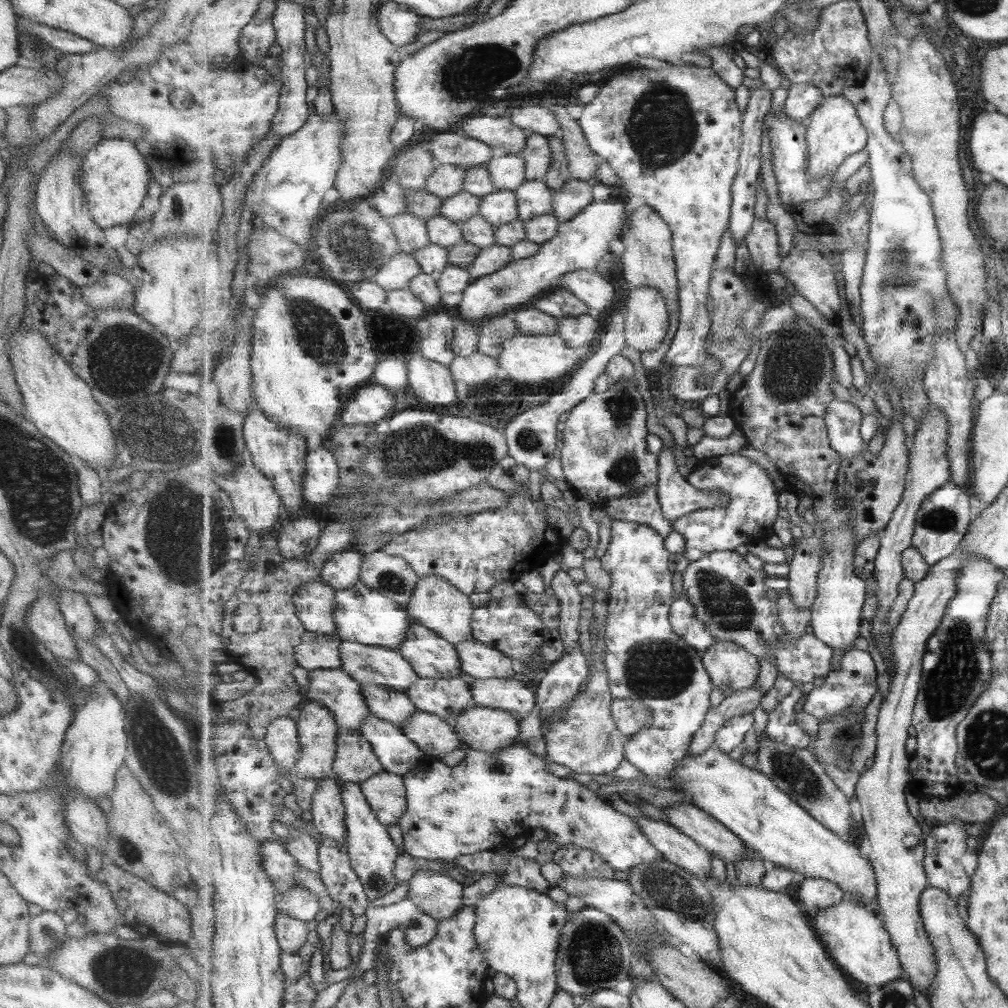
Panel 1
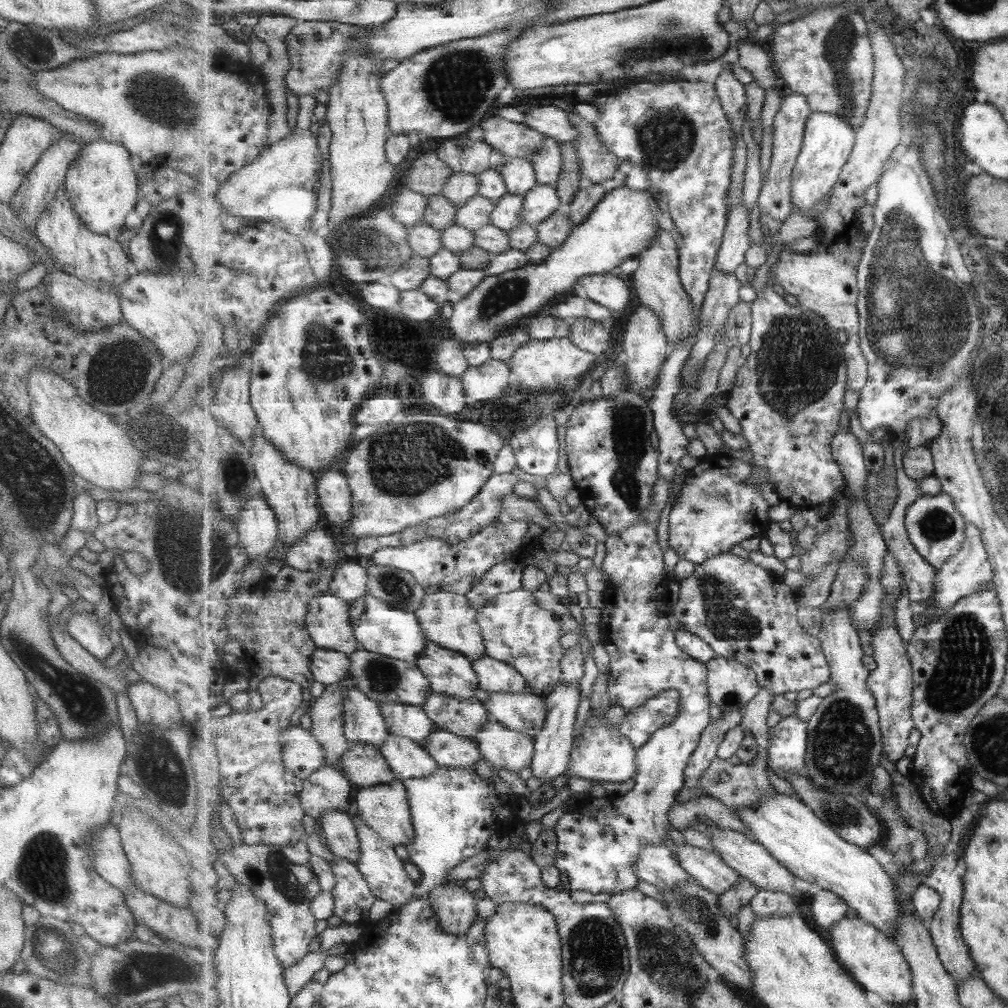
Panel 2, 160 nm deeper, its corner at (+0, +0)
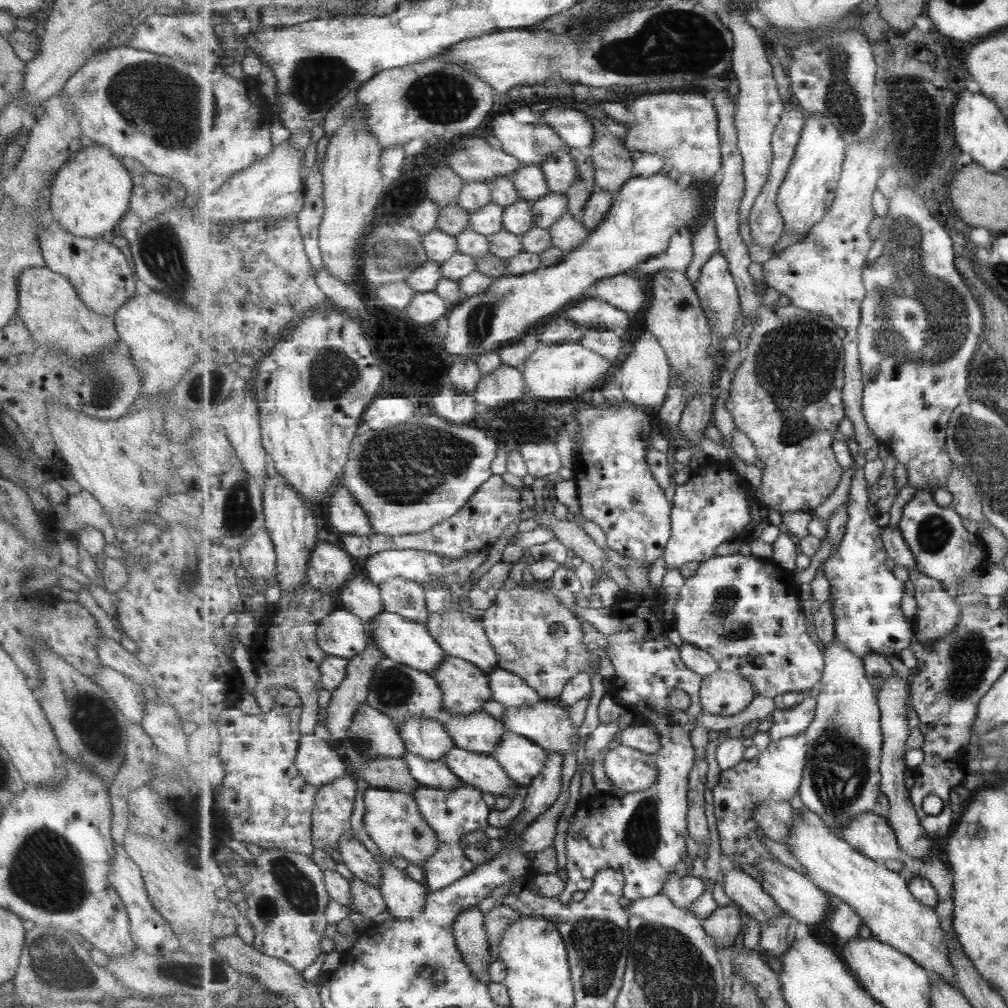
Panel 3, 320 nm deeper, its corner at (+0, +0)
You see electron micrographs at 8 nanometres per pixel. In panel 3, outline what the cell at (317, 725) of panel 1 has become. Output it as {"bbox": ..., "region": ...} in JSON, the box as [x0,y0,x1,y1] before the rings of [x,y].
{"bbox":[322,639,387,743],"region":[[[371,639],[366,651],[357,654],[357,656],[354,656],[352,660],[349,661],[347,679],[345,679],[345,682],[341,684],[339,689],[333,692],[334,695],[330,707],[324,712],[322,719],[322,723],[327,726],[330,732],[333,743],[348,738],[350,728],[354,723],[354,718],[358,714],[360,708],[368,701],[369,687],[371,687],[371,683],[373,683],[375,666],[381,664],[381,660],[386,657],[387,656],[379,650],[379,646],[375,644],[375,640]]]}

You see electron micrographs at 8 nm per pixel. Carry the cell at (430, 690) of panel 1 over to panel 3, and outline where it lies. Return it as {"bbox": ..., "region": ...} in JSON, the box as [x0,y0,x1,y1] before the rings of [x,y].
{"bbox":[440,708,506,755],"region":[[[444,708],[440,718],[451,734],[456,746],[467,751],[483,755],[495,755],[506,726],[485,711],[474,712],[469,716],[453,714]]]}

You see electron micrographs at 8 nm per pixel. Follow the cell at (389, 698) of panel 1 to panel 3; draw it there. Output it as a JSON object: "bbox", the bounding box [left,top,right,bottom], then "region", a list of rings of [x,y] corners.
{"bbox":[398,716,456,761],"region":[[[414,716],[399,722],[398,728],[408,752],[427,760],[443,761],[456,746],[441,719]]]}

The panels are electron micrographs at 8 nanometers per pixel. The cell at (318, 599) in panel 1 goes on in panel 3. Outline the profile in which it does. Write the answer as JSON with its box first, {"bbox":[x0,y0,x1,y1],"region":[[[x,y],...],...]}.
{"bbox":[317,606,371,661],"region":[[[338,606],[329,617],[323,619],[323,623],[321,623],[319,631],[317,631],[317,638],[320,648],[328,656],[338,656],[339,658],[345,658],[347,661],[351,661],[354,656],[366,651],[371,640],[361,618],[341,606]]]}

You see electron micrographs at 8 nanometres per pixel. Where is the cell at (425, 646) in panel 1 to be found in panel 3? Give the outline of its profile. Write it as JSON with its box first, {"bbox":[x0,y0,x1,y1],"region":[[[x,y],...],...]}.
{"bbox":[433,655,493,716],"region":[[[447,655],[433,676],[444,692],[444,708],[463,716],[481,712],[493,698],[489,677],[476,665]]]}

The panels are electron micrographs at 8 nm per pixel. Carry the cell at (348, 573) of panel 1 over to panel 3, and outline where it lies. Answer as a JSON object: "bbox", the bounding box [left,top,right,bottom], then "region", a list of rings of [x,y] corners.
{"bbox":[338,575,385,631],"region":[[[354,575],[341,590],[338,602],[339,606],[361,618],[367,631],[371,621],[385,611],[381,589],[367,575]]]}

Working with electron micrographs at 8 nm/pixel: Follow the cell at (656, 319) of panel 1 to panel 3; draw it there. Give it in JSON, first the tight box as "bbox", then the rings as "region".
{"bbox":[617,330,672,413],"region":[[[645,330],[617,373],[617,382],[624,392],[627,403],[650,413],[659,406],[663,407],[672,383],[671,368],[672,363],[668,353],[661,346],[660,341],[649,330]]]}

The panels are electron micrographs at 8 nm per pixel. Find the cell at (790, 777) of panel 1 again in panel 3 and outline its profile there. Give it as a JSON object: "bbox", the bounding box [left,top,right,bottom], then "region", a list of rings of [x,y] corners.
{"bbox":[841,812,899,863],"region":[[[864,812],[852,818],[842,828],[841,838],[849,841],[859,852],[882,863],[899,858],[898,838],[891,828],[888,817]]]}

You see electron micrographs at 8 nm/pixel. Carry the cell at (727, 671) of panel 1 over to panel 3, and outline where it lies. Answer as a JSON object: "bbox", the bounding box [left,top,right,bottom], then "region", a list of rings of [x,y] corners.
{"bbox":[700,669,756,716],"region":[[[720,669],[704,679],[700,690],[704,710],[719,716],[741,714],[756,699],[753,682],[740,673]]]}

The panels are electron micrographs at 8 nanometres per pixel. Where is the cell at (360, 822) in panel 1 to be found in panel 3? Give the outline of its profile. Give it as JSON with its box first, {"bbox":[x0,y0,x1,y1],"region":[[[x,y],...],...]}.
{"bbox":[379,858,427,918],"region":[[[389,858],[386,861],[389,865],[387,863],[382,864],[384,879],[379,890],[387,903],[388,912],[397,918],[417,918],[417,916],[421,916],[426,907],[427,888],[421,882],[417,882],[412,877],[407,876],[407,872],[403,869],[397,869],[391,865]]]}

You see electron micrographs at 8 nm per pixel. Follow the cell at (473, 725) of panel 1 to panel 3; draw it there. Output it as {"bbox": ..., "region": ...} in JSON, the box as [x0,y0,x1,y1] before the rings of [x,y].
{"bbox":[493,730,548,787],"region":[[[507,730],[493,757],[516,783],[527,787],[545,770],[548,759],[547,751],[541,746],[525,736]]]}

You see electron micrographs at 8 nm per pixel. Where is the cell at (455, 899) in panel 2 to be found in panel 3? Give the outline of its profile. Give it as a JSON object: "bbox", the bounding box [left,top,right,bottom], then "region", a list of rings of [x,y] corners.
{"bbox":[453,908,492,984],"region":[[[466,908],[462,910],[453,928],[457,946],[464,953],[468,967],[476,976],[479,976],[481,982],[491,984],[492,962],[489,938],[485,930],[485,915],[477,908]]]}

